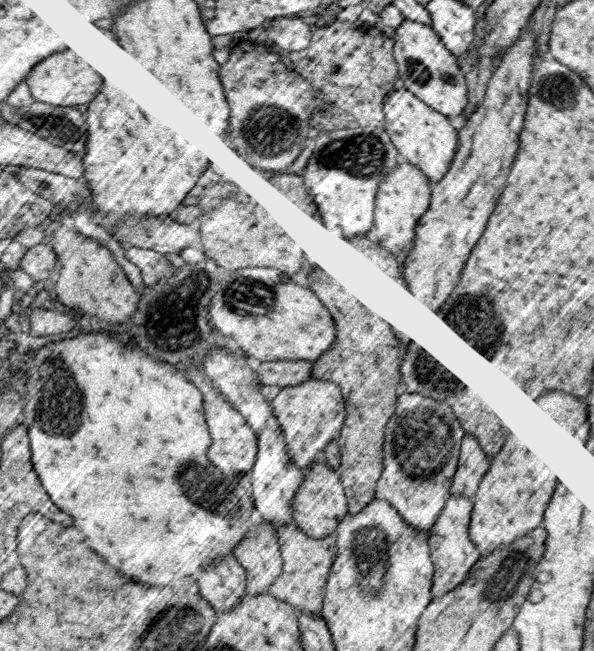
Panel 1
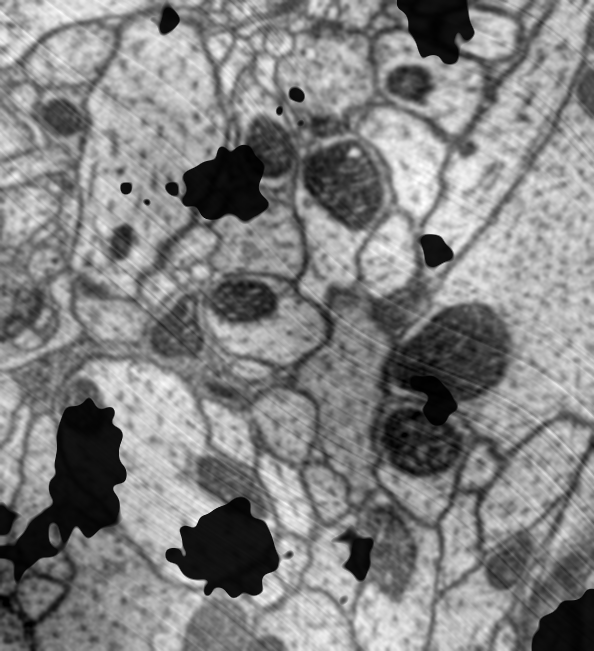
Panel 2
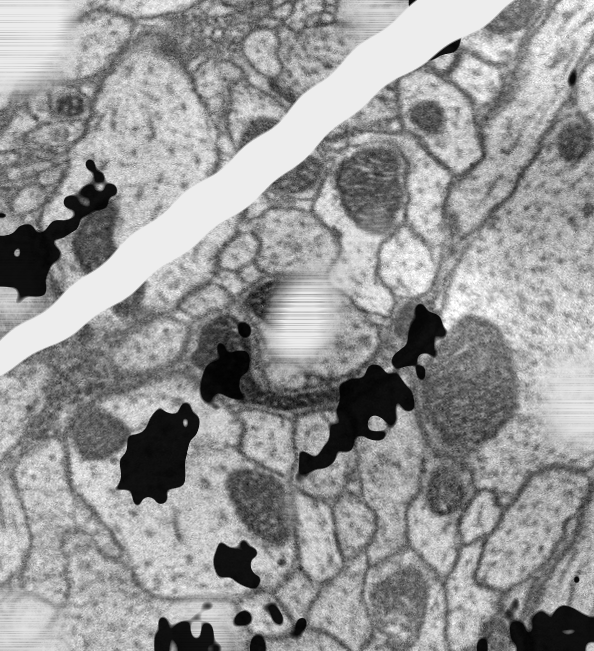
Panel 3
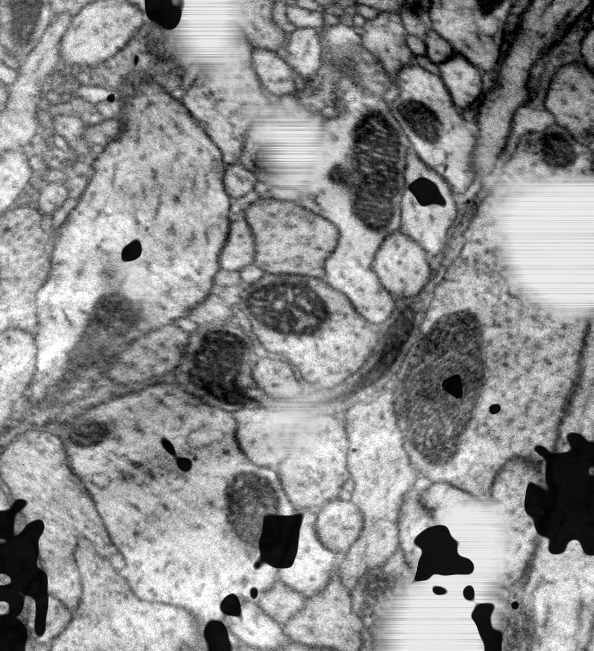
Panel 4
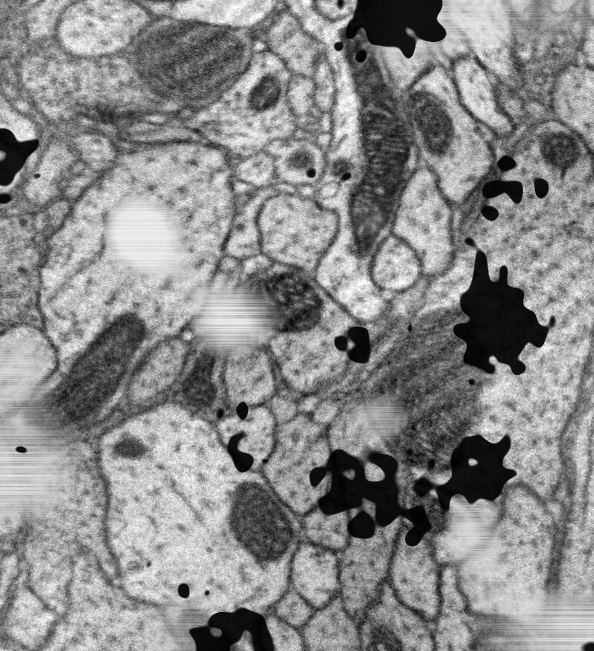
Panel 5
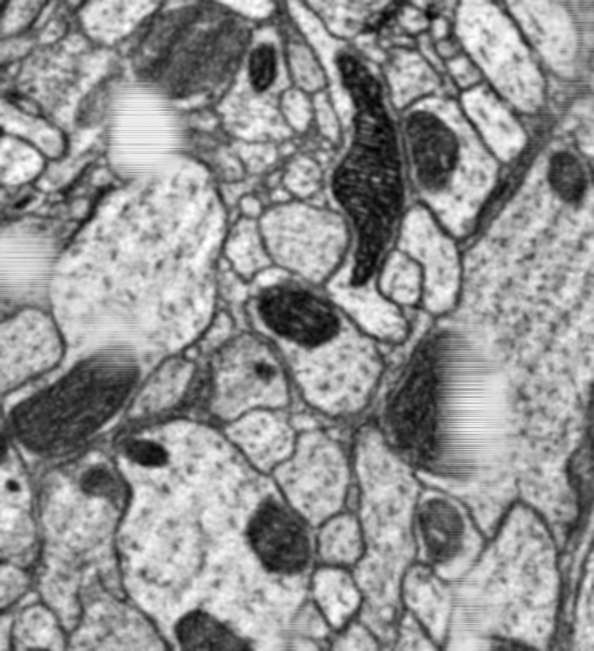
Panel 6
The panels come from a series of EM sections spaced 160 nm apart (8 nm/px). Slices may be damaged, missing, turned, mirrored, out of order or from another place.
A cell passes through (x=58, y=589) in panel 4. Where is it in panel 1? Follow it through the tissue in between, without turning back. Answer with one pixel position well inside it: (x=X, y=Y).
(x=16, y=491)

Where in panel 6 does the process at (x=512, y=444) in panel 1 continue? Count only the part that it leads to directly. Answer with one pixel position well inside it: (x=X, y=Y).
(x=513, y=592)

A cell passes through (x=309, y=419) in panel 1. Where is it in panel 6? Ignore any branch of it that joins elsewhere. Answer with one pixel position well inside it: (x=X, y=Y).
(x=317, y=480)

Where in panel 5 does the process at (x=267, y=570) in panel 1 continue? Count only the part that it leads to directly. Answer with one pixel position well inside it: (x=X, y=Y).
(x=294, y=608)

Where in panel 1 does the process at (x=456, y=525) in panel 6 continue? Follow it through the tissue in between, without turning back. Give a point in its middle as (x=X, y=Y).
(x=471, y=464)

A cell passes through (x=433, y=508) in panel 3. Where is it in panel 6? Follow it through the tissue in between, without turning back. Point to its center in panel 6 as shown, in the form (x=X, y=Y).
(x=428, y=598)

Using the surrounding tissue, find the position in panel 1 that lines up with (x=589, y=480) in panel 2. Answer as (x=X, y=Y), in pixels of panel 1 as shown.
(x=563, y=506)

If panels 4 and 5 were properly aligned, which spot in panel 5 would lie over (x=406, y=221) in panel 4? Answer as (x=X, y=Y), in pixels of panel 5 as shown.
(x=401, y=213)

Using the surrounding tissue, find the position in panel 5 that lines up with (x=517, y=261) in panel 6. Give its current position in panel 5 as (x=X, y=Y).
(x=517, y=249)

